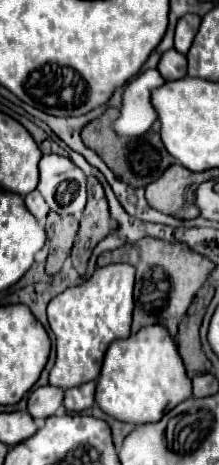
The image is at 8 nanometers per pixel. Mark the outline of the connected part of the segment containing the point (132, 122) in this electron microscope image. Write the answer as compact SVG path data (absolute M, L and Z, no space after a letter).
M145 70L133 78L123 92L121 116L115 120L113 128L119 136L141 136L157 120L157 112L151 104L151 92L163 86L159 70Z

